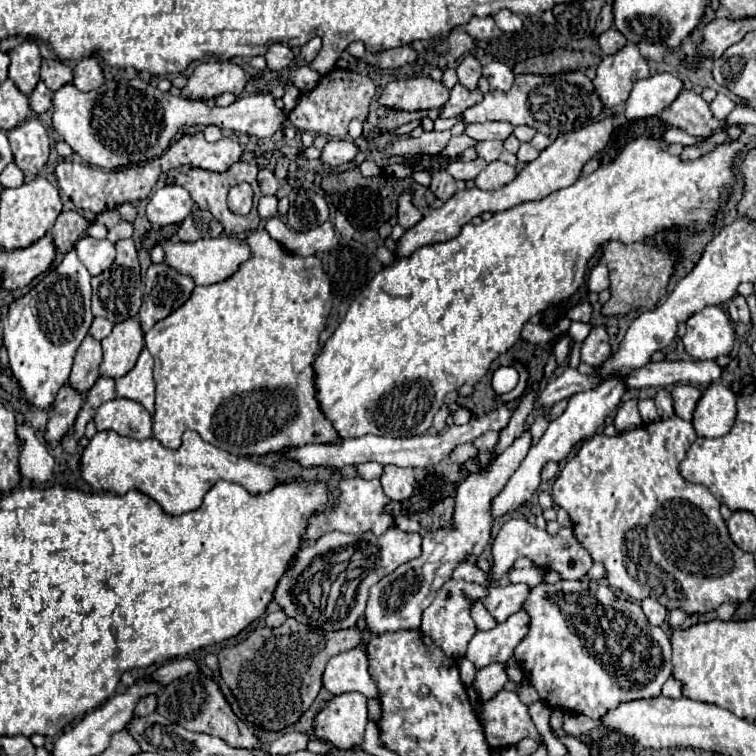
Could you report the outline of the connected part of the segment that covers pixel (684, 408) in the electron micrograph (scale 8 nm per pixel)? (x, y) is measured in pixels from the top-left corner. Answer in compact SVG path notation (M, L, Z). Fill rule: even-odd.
M675 385L671 389L671 395L673 395L675 415L685 421L691 421L695 405L701 399L701 389L693 387L693 385Z

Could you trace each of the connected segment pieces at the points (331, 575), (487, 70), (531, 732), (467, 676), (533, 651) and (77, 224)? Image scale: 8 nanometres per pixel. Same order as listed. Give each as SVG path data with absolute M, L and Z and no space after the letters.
M389 527L383 535L345 535L325 533L315 543L303 543L293 567L283 575L275 591L275 601L303 625L323 631L339 631L355 625L365 611L369 589L385 575L421 555L421 535Z
M499 61L485 65L483 75L489 79L491 89L499 89L499 91L509 91L513 85L513 79L515 79L511 67L507 67L505 63L499 63Z
M503 689L483 703L483 729L487 743L499 749L517 745L525 737L541 743L541 735L529 717L527 705L521 703L515 691Z
M461 659L461 661L459 661L459 675L461 675L461 681L463 681L467 687L473 683L475 673L477 673L477 669L473 667L471 661L467 661L467 659Z
M583 577L583 579L579 579L579 581L565 581L565 579L561 579L561 581L557 581L557 583L541 581L537 587L531 587L531 589L529 589L529 597L527 597L527 603L523 603L523 609L529 613L529 631L527 631L527 635L523 637L523 641L515 647L513 657L519 659L523 671L525 671L525 663L531 663L531 669L529 669L529 683L537 689L541 701L545 701L545 703L547 703L549 707L553 707L553 709L561 709L561 711L565 711L565 713L581 713L581 715L587 715L587 717L591 717L591 719L597 719L597 717L601 717L607 709L617 707L621 701L651 699L651 697L661 695L663 683L671 677L671 641L669 641L667 633L665 633L661 627L653 627L651 623L647 623L647 619L645 619L643 609L641 609L639 603L617 597L615 591L609 589L607 585L589 581L587 577Z
M63 211L49 231L57 253L71 251L71 247L81 239L81 235L87 233L89 225L91 221L85 219L79 211Z

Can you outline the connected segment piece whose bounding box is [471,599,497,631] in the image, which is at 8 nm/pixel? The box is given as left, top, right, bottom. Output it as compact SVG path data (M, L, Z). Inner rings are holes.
M477 599L477 601L473 601L475 605L471 607L471 617L473 617L473 621L475 621L475 625L477 625L477 629L479 631L487 631L487 629L493 629L497 623L495 623L495 619L489 615L489 611L481 605L481 601Z

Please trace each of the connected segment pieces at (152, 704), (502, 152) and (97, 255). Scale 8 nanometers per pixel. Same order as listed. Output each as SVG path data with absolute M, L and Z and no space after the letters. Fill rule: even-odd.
M149 695L149 697L143 697L135 709L135 717L143 717L143 715L151 715L157 707L157 697L155 695Z
M481 141L481 143L477 143L477 153L487 161L487 163L491 163L491 161L505 161L505 163L509 163L509 165L515 165L515 155L513 153L509 153L505 147L503 147L503 141Z
M83 237L77 243L77 257L91 275L99 275L111 267L115 259L115 245L111 245L107 239Z

